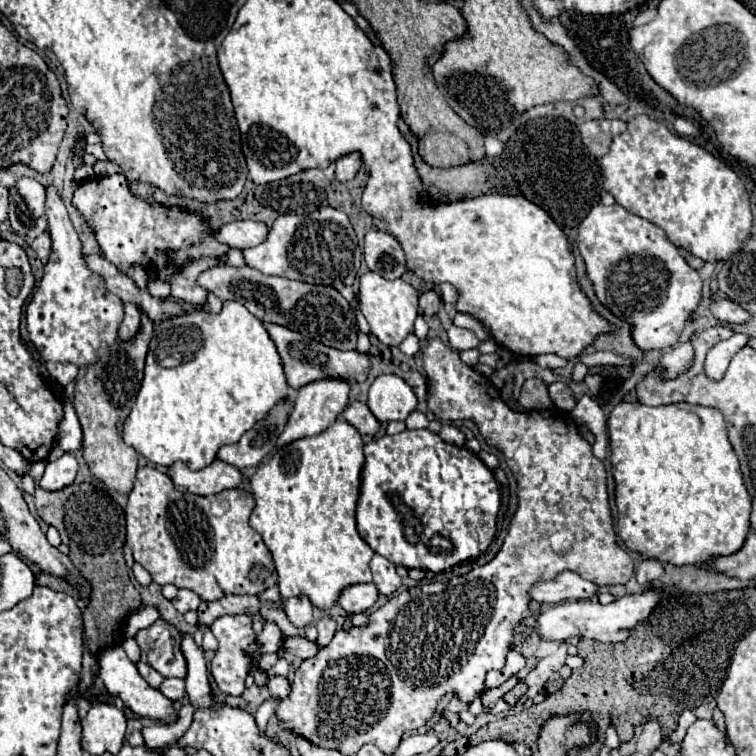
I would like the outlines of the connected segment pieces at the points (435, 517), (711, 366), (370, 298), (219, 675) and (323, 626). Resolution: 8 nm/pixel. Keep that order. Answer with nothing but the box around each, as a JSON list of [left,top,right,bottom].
[[356,429,500,573],[706,335,748,379],[358,273,420,347],[210,615,256,695],[316,617,336,647]]

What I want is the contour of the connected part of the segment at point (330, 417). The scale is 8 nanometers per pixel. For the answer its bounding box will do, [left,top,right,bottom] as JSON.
[276,379,350,449]

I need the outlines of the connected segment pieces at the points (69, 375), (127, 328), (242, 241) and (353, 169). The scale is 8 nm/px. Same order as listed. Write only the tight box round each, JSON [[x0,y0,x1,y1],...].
[[46,361,78,387],[120,303,140,343],[214,221,268,249],[336,153,362,183]]

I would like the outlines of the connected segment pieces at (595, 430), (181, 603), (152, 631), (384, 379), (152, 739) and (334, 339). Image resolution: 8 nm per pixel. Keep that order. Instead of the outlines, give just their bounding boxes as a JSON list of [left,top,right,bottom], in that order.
[[571,401,608,461],[172,589,202,613],[136,619,186,677],[368,375,416,421],[142,705,194,747],[198,265,358,349]]

